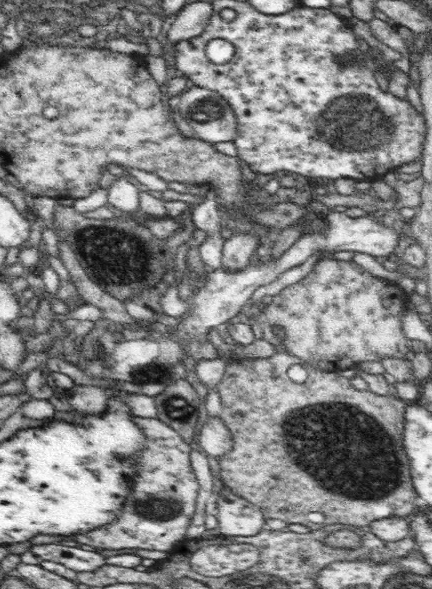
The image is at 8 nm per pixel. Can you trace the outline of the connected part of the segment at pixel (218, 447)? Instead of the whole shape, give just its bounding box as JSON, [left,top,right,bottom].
[198,416,234,459]

